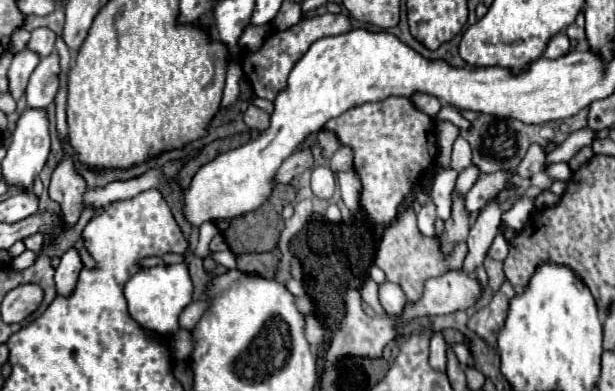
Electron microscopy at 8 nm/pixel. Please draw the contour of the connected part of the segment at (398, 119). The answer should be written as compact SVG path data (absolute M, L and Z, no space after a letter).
M392 96L382 102L350 108L350 114L332 118L324 128L334 132L340 144L350 146L354 152L356 174L362 180L360 204L366 210L368 220L376 226L390 224L396 218L400 204L412 192L418 176L434 162L434 120L414 108L410 98Z

